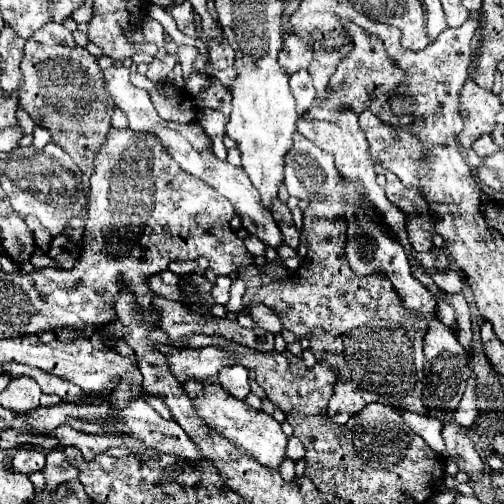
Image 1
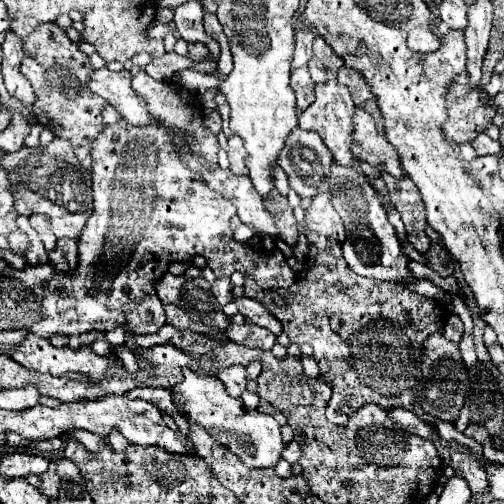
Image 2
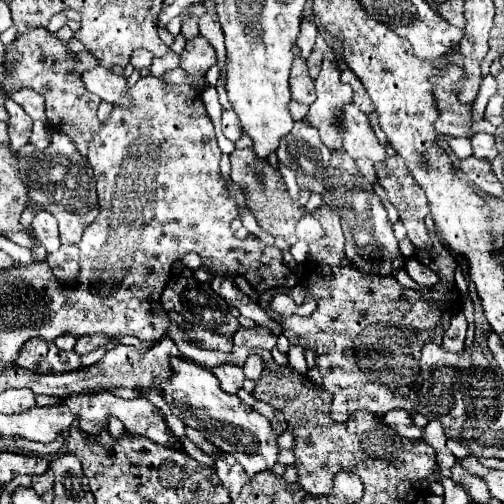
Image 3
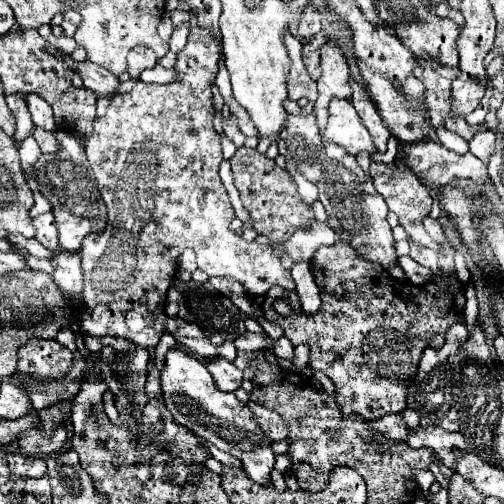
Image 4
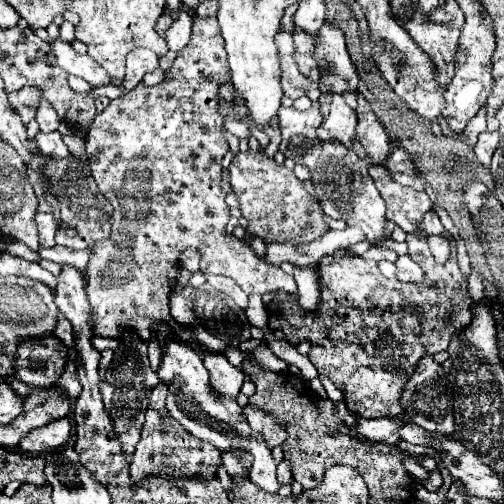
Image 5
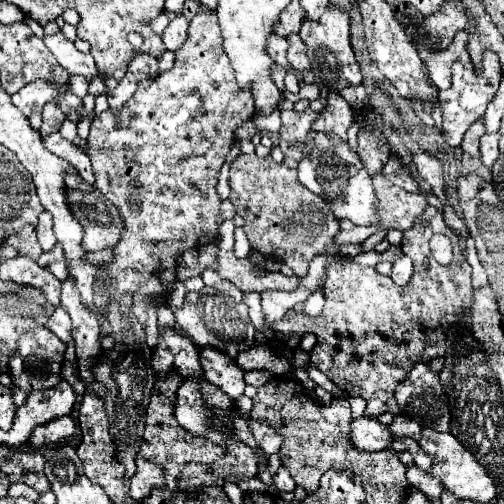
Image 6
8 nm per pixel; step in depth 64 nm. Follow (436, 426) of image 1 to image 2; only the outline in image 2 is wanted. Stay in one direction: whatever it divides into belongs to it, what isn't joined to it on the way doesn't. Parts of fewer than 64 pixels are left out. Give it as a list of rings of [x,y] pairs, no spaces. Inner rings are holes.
[[[394,408],[394,410],[390,410],[388,416],[394,420],[394,424],[396,424],[400,430],[404,430],[404,432],[408,432],[408,434],[414,434],[414,436],[420,436],[420,438],[426,438],[426,440],[430,440],[430,438],[434,436],[434,428],[432,428],[430,424],[424,424],[424,422],[422,422],[414,412],[410,412],[410,410]]]

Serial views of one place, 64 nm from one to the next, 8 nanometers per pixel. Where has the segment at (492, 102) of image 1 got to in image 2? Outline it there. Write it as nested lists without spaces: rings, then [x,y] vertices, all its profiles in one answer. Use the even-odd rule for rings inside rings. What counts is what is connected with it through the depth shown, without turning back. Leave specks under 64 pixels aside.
[[[462,72],[460,76],[456,76],[454,84],[444,94],[448,118],[442,126],[442,132],[448,142],[472,142],[482,132],[482,126],[486,126],[492,120],[490,106],[478,108],[478,102],[482,98],[480,88],[474,88],[470,96],[466,96],[466,92],[468,74]]]

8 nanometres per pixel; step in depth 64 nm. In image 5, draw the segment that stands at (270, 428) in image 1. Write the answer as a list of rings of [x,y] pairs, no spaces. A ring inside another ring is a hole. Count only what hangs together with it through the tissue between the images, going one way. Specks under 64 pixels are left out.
[[[170,338],[170,342],[166,344],[166,348],[162,352],[158,376],[160,376],[160,380],[170,380],[166,406],[168,406],[168,412],[174,420],[178,420],[192,436],[206,440],[220,450],[248,448],[248,452],[254,456],[250,480],[254,484],[258,484],[260,488],[264,488],[266,492],[276,494],[280,490],[280,484],[276,480],[276,464],[274,464],[272,452],[268,450],[264,440],[260,440],[260,436],[256,436],[256,432],[252,432],[248,428],[248,420],[244,420],[244,412],[236,404],[236,400],[232,400],[230,396],[214,396],[212,394],[208,370],[204,368],[200,354],[190,344],[184,344],[176,338]]]

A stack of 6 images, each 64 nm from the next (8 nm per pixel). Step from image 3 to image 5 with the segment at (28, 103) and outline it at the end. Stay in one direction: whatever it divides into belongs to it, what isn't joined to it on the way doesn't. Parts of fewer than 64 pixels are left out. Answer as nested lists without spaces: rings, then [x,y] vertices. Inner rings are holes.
[[[40,100],[40,108],[38,108],[38,112],[36,112],[36,120],[38,120],[38,124],[40,124],[40,130],[42,132],[54,132],[54,130],[58,130],[58,126],[60,126],[60,118],[58,118],[58,114],[56,114],[56,110],[52,108],[52,104],[48,104],[48,100]]]

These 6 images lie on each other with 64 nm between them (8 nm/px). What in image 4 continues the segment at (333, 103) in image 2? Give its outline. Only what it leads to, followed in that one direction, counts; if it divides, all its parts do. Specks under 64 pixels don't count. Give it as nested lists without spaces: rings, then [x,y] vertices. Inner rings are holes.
[[[328,40],[320,48],[320,68],[322,76],[318,80],[318,100],[314,104],[314,112],[318,118],[318,128],[324,130],[324,124],[328,120],[328,104],[336,98],[348,98],[352,96],[350,88],[350,68],[346,64],[346,58],[342,54],[342,48]]]

